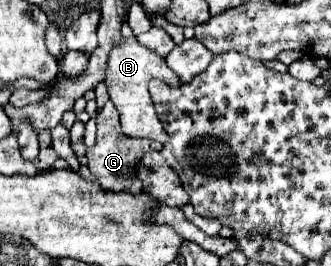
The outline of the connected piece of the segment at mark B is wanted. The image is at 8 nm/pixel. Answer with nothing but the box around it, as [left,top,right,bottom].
[106,36,180,144]

